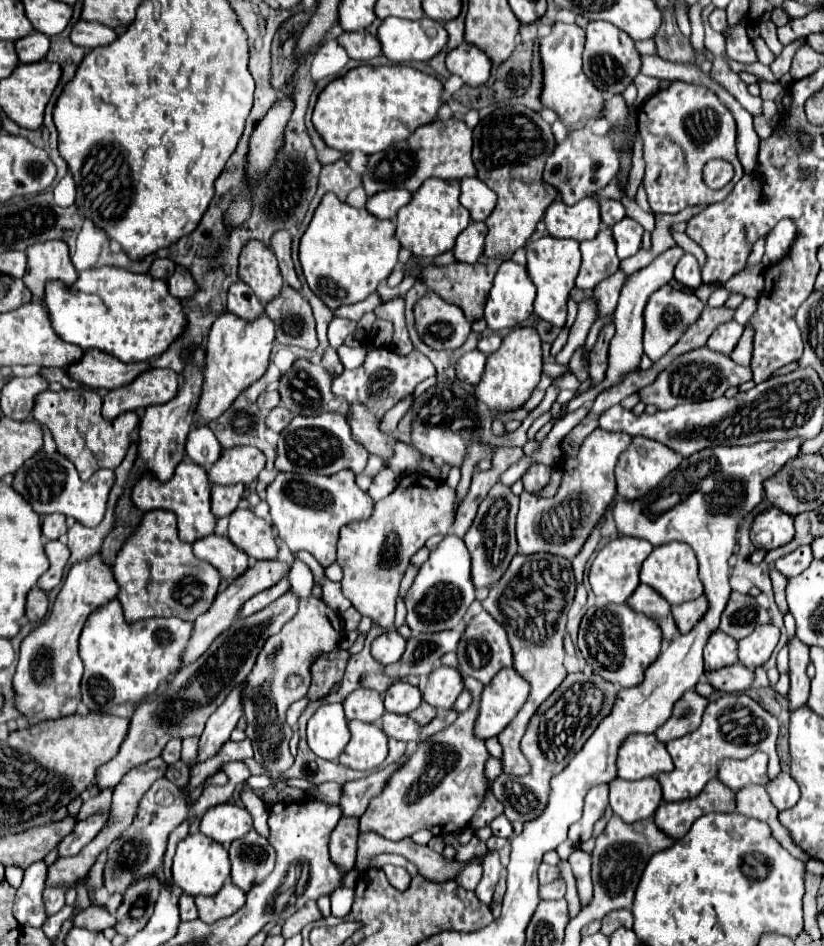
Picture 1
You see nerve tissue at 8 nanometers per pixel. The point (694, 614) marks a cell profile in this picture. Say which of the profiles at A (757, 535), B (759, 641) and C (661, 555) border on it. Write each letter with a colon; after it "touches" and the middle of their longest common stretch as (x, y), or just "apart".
A: apart
B: apart
C: touches (688, 600)

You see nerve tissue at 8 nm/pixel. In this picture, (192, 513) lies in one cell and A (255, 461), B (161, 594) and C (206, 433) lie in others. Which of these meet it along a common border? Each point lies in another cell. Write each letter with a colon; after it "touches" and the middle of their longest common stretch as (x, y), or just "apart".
A: touches (207, 477)
B: touches (176, 522)
C: touches (195, 463)

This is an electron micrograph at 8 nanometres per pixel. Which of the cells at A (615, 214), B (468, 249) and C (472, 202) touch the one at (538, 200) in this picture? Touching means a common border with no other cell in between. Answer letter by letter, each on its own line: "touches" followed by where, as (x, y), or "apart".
A: apart
B: touches (485, 237)
C: touches (490, 189)

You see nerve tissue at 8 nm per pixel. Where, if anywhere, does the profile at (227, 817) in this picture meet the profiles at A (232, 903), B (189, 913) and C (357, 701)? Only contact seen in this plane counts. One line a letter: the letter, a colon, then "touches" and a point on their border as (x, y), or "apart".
A: apart
B: apart
C: apart

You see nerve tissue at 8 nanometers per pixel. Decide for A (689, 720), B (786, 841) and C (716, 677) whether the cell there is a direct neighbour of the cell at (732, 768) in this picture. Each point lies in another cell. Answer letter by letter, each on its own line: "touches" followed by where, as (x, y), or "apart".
A: apart
B: touches (749, 785)
C: apart

